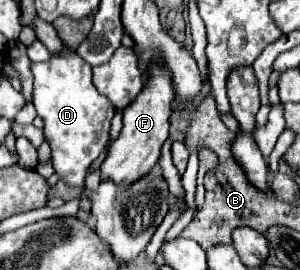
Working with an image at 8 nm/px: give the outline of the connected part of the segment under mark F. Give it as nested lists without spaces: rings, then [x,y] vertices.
[[[153,64],[149,68],[149,82],[145,82],[145,88],[133,100],[133,104],[123,110],[123,128],[117,140],[109,146],[107,156],[101,164],[101,180],[113,180],[115,186],[129,188],[129,184],[137,182],[137,178],[149,174],[149,170],[159,160],[163,142],[169,138],[171,102],[173,102],[171,74],[161,64]]]

